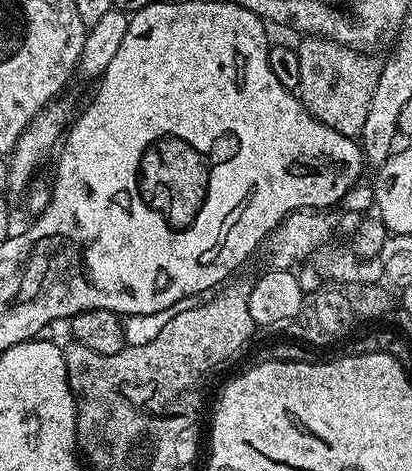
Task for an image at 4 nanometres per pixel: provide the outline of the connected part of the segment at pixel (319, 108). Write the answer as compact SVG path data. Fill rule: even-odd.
M306 36L301 41L296 46L300 56L300 84L296 93L302 99L302 107L320 124L340 132L348 140L357 139L367 119L372 92L379 83L383 59L370 58L374 56L330 38Z

